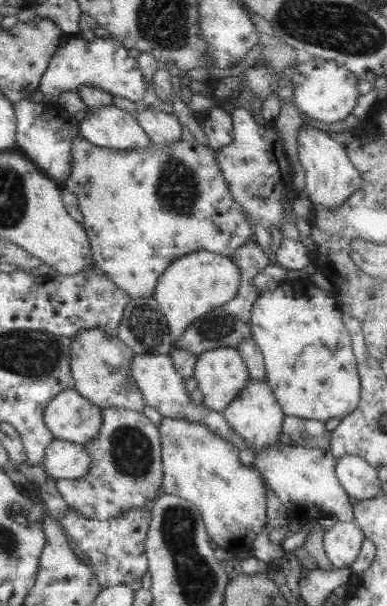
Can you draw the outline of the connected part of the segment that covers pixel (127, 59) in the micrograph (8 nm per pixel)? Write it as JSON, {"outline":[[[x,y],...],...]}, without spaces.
{"outline":[[[114,35],[108,38],[96,37],[92,41],[67,37],[44,76],[41,91],[45,96],[59,99],[64,92],[79,92],[86,85],[96,85],[107,93],[137,104],[142,104],[146,93],[150,93],[152,89],[152,82],[148,82],[146,73],[140,67],[139,58],[132,57],[128,48]]]}

